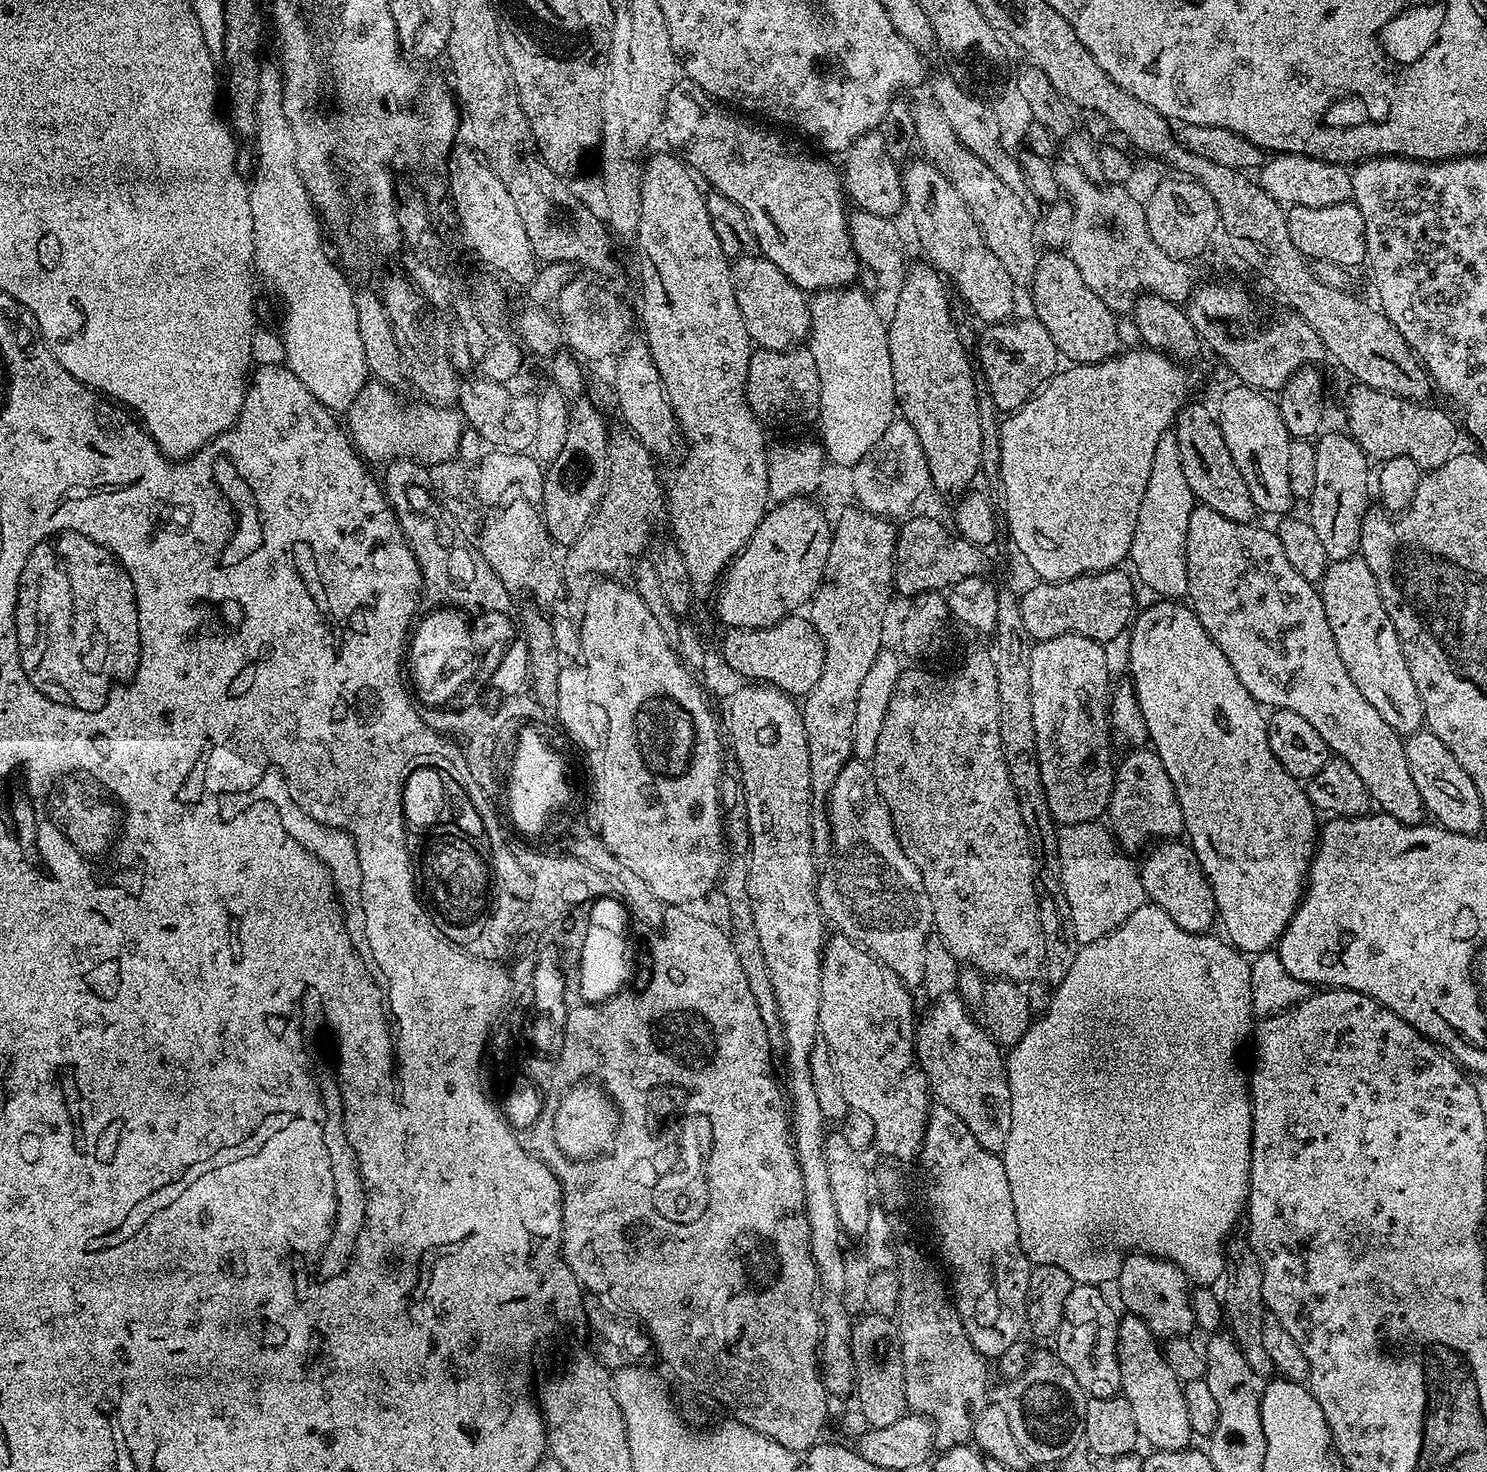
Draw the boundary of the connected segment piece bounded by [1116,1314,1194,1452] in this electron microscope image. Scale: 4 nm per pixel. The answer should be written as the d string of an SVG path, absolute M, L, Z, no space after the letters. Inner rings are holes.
M1125 1315L1118 1323L1118 1362L1122 1370L1120 1383L1122 1395L1130 1402L1134 1410L1134 1422L1137 1433L1152 1443L1153 1449L1161 1452L1181 1452L1193 1443L1194 1433L1190 1426L1190 1417L1186 1415L1184 1385L1166 1366L1163 1347L1157 1337L1137 1316ZM1125 1318L1125 1320L1124 1320Z

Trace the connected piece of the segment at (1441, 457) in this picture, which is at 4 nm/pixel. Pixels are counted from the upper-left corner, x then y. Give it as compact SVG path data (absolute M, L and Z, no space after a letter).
M1353 383L1348 392L1348 425L1346 431L1355 440L1364 455L1376 462L1390 458L1414 458L1414 462L1422 470L1431 470L1442 466L1458 451L1456 443L1460 440L1461 429L1440 408L1431 408L1428 402L1406 400L1382 390L1374 390L1365 384Z

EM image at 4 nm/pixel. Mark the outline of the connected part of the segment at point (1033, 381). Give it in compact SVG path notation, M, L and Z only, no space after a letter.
M1037 318L989 324L980 333L979 371L986 378L992 400L1001 413L1011 414L1031 400L1058 371L1054 338Z

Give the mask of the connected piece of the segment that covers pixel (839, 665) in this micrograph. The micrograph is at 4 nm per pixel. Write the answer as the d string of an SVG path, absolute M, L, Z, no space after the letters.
M859 506L846 510L846 514L842 515L832 529L824 578L810 601L810 619L824 643L822 678L818 678L812 691L802 700L806 746L810 746L810 786L812 799L816 802L827 801L832 794L834 782L838 782L838 774L842 774L842 766L846 766L848 761L853 759L854 710L858 710L858 690L862 690L862 682L866 674L870 674L874 658L878 658L878 654L885 647L884 615L888 612L888 588L890 592L894 584L897 531L897 525L891 519L865 512Z

